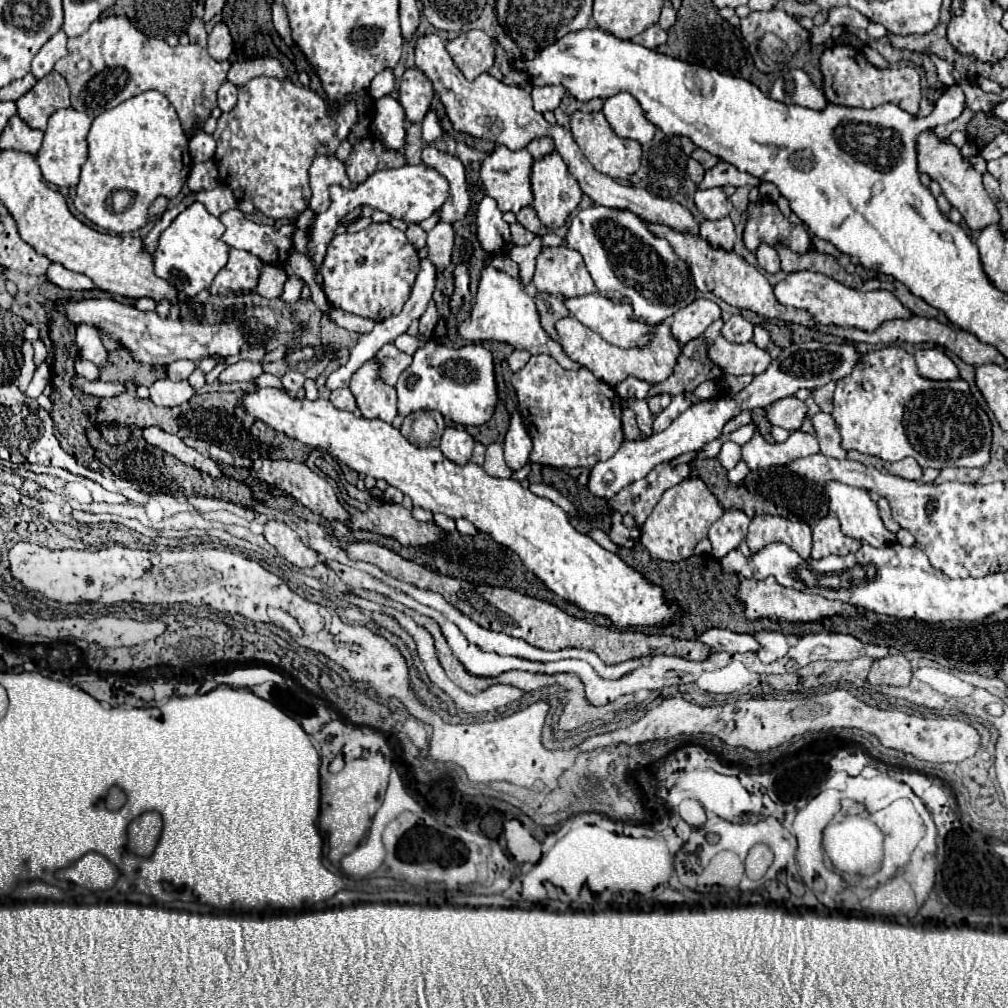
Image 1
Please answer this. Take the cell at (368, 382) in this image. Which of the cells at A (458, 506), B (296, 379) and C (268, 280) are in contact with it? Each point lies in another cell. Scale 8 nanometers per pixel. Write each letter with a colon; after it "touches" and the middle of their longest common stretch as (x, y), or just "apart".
A: touches (373, 418)
B: apart
C: apart

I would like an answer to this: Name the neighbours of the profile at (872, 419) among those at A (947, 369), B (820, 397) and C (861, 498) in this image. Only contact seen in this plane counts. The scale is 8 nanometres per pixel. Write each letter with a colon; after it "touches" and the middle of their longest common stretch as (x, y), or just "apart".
A: touches (927, 377)
B: touches (833, 398)
C: apart

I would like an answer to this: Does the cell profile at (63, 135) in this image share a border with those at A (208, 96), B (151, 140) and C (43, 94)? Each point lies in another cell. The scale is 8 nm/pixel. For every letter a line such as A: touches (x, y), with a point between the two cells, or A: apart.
A: touches (81, 111)
B: touches (86, 154)
C: touches (52, 113)

